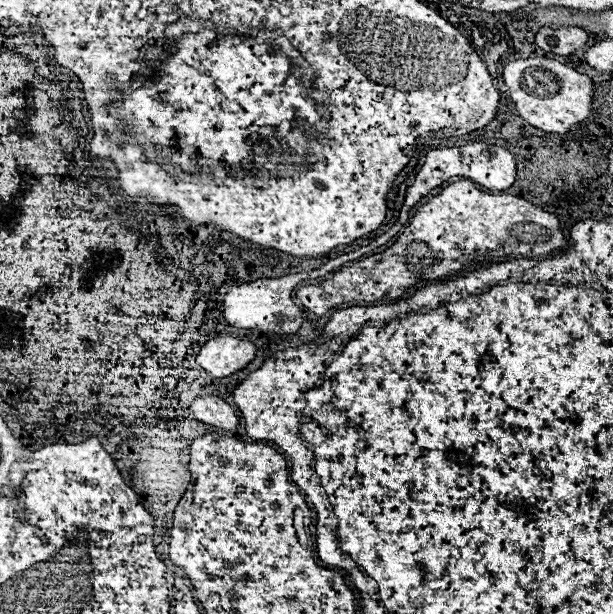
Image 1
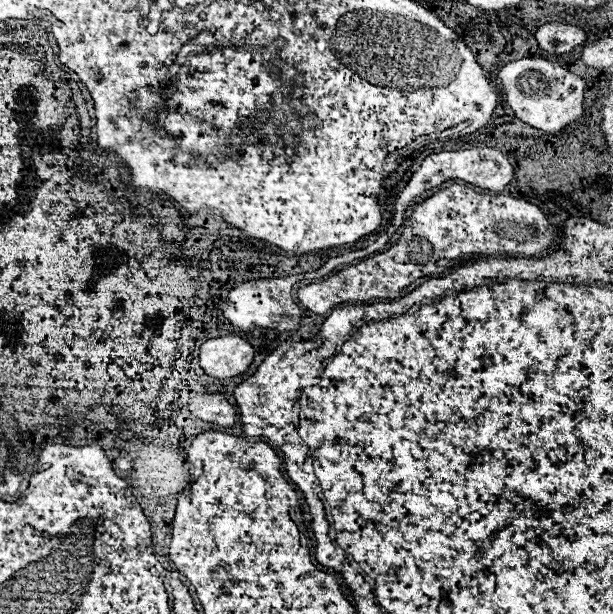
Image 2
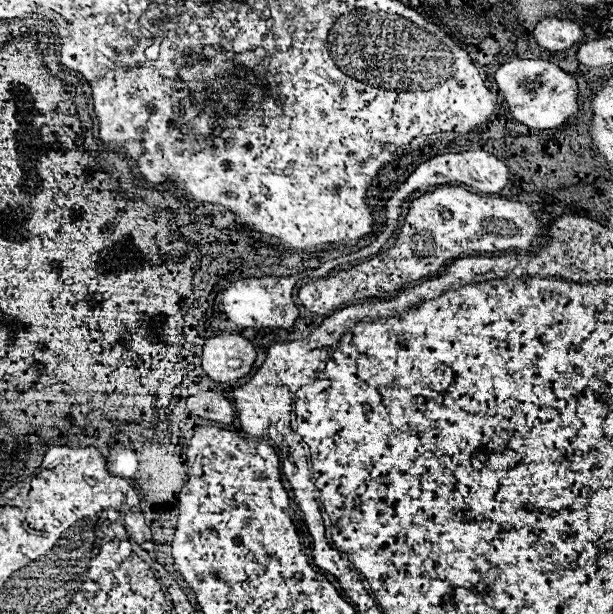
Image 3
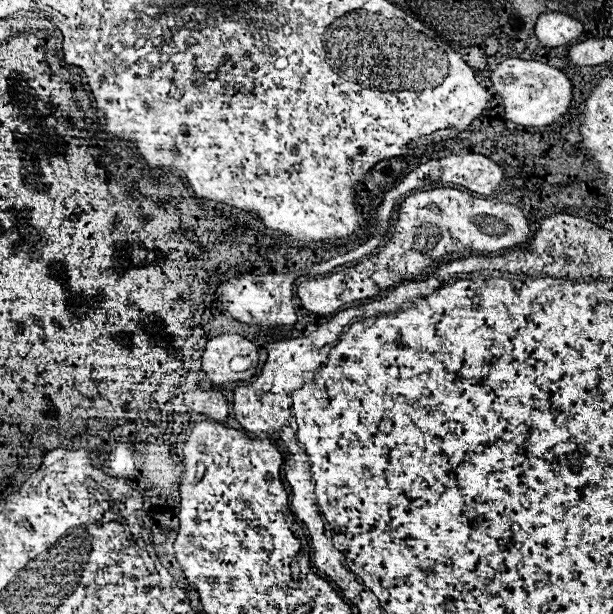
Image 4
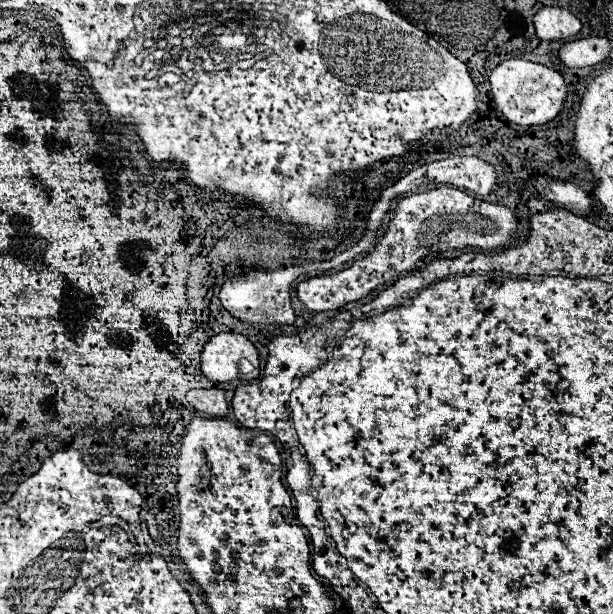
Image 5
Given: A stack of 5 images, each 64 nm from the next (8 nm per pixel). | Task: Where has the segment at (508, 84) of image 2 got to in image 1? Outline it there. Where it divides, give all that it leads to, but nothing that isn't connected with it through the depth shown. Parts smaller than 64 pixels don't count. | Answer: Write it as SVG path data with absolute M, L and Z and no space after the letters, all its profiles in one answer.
M544 56L536 58L520 58L504 66L502 78L508 86L512 104L518 114L532 126L544 132L566 134L572 126L586 120L590 114L592 102L592 80L576 70L560 64L556 60L548 60Z

